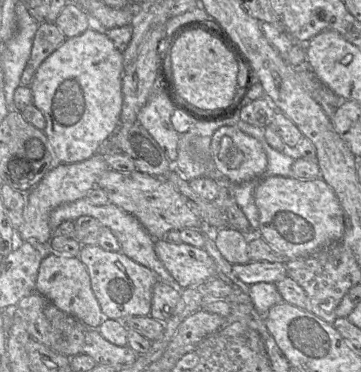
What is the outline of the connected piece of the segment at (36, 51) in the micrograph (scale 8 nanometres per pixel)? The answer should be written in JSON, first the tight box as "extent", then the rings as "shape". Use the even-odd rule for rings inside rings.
{"extent":[21,22,66,86],"shape":[[[43,22],[39,24],[33,40],[30,59],[21,76],[21,86],[31,86],[39,66],[66,39],[54,22]]]}

